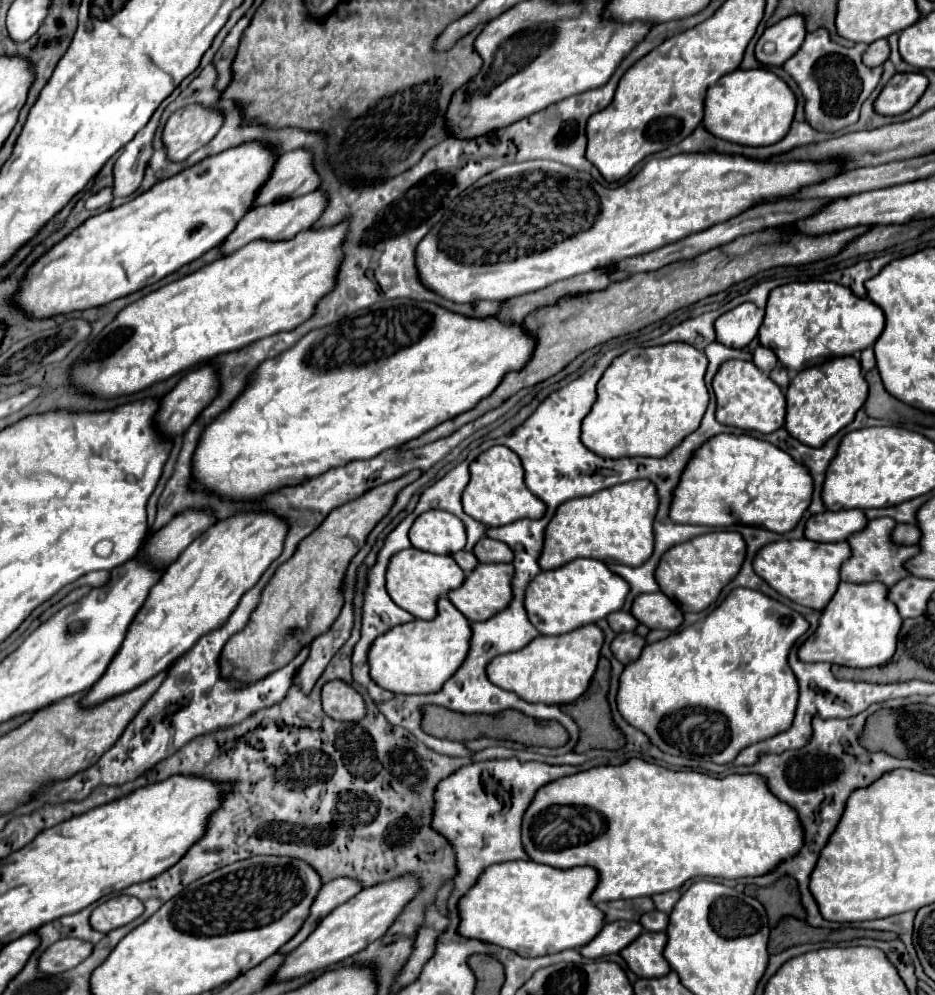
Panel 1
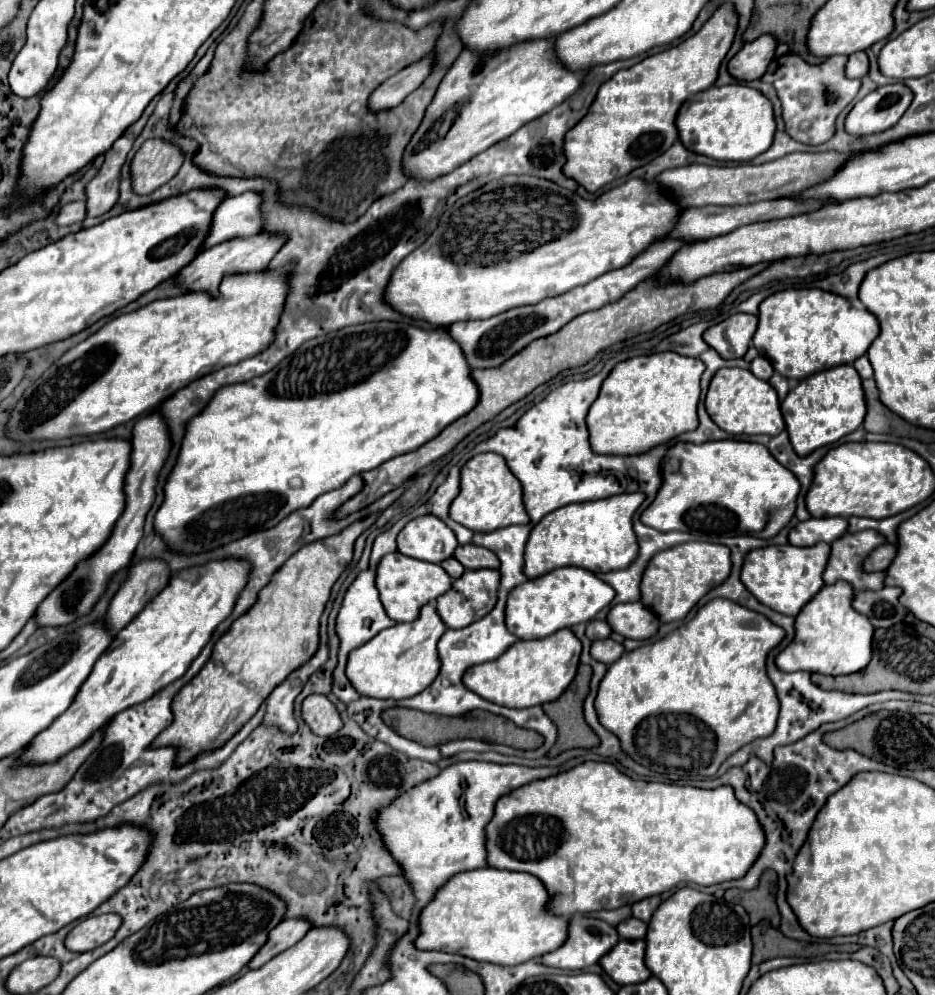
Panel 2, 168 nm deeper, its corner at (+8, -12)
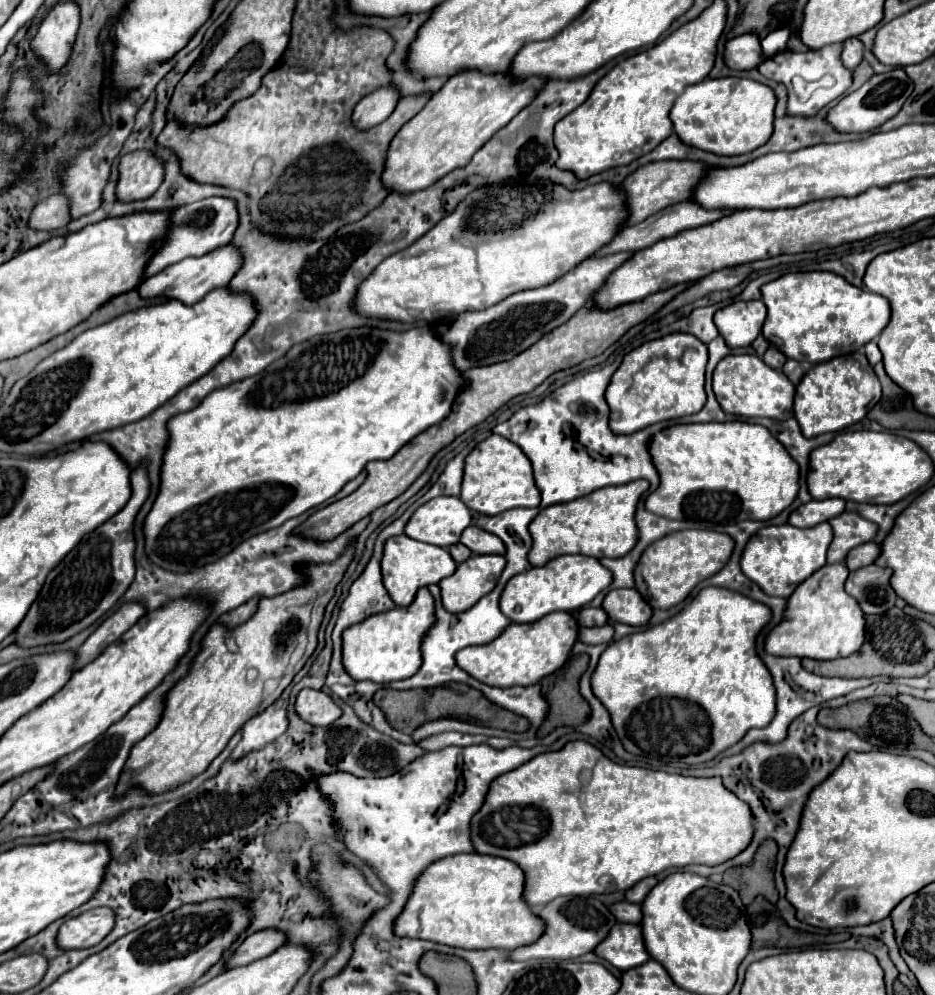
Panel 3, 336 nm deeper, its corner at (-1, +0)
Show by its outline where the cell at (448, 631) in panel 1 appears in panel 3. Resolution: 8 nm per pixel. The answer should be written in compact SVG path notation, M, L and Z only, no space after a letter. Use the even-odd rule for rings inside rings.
M420 588L410 606L372 614L366 620L346 628L342 632L342 664L346 672L354 680L372 680L380 684L410 678L410 674L414 674L414 670L422 664L418 638L422 638L422 634L426 634L426 626L434 622L430 614L434 614L434 600L428 588Z

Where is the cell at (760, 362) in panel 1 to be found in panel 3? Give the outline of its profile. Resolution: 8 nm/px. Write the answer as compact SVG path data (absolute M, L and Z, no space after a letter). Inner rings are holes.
M768 348L766 350L766 354L762 356L762 360L768 364L768 366L772 366L774 370L782 370L782 366L784 366L784 362L788 360L780 350L776 350L776 348Z

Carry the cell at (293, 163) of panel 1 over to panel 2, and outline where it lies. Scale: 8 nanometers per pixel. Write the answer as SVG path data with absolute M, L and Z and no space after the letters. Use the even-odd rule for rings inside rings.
M243 192L239 196L227 198L225 204L217 208L217 214L213 214L213 234L209 234L205 248L223 242L225 238L261 232L265 224L261 204L263 198L257 192Z

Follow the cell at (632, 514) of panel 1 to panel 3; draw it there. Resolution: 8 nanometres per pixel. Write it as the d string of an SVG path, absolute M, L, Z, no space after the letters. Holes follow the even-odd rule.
M636 480L630 484L596 490L594 494L582 496L578 500L542 508L538 516L530 522L530 534L532 534L532 548L528 552L530 566L542 566L548 560L562 554L584 554L594 558L600 556L620 558L622 554L628 554L638 540L634 512L640 496L646 490L648 482Z

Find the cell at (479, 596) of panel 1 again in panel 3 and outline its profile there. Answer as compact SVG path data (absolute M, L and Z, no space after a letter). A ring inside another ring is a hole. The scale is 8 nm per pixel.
M470 556L456 572L440 582L442 604L448 612L462 612L486 596L506 566L504 556Z

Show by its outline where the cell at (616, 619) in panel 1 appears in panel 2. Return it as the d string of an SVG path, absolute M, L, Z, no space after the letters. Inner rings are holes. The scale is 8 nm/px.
M593 620L587 624L587 638L589 640L601 640L601 638L609 638L611 636L611 626L607 622L601 620Z

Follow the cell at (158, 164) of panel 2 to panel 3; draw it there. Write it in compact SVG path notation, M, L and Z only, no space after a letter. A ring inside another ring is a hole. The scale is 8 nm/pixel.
M146 150L124 154L118 164L118 202L146 200L162 184L162 162Z

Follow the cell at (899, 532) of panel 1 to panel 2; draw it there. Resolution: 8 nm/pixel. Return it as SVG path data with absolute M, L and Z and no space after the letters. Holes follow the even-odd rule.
M881 544L879 548L875 548L875 550L869 554L869 560L863 562L865 570L869 570L869 572L887 570L889 564L893 562L893 558L895 558L895 552L897 552L897 546L895 546L895 544Z

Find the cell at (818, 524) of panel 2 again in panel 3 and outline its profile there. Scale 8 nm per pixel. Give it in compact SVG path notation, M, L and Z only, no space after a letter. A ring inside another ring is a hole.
M826 498L826 500L810 500L808 504L802 504L788 516L788 524L796 528L808 528L816 526L818 522L828 522L830 518L844 512L846 502L842 498Z

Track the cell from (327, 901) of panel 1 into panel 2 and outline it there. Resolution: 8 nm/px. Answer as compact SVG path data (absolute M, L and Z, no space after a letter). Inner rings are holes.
M287 918L287 920L283 920L273 930L269 944L265 944L261 948L261 952L257 952L257 958L253 958L249 968L261 968L271 958L275 958L277 954L281 954L287 948L291 948L293 944L297 944L311 928L313 928L313 922L309 922L307 918Z

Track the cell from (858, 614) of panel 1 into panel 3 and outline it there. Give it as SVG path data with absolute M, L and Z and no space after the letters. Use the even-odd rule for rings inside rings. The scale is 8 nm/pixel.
M826 564L810 578L800 582L796 590L790 594L784 618L776 624L764 638L764 650L772 656L798 656L798 658L814 658L814 660L834 660L846 654L854 654L858 646L862 646L864 638L864 614L858 610L858 602L844 592L844 582L848 578L848 568L844 564Z

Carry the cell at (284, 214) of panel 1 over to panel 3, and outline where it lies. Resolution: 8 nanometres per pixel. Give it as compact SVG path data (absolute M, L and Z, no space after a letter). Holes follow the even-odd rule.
M226 244L226 246L220 246L214 252L208 252L200 258L188 258L188 260L168 266L166 270L162 270L156 276L142 282L138 286L138 294L142 298L164 296L164 298L176 298L186 304L196 304L208 292L212 292L216 288L224 288L226 282L230 280L230 274L234 274L234 270L238 270L238 252L234 252L234 248L230 244Z

